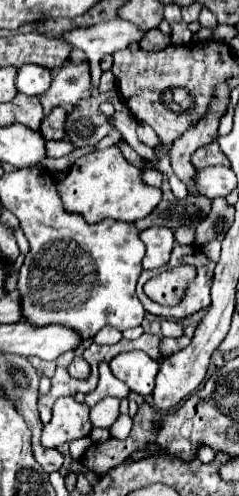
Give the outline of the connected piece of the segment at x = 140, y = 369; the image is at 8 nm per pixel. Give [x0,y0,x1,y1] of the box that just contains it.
[112,352,160,398]

